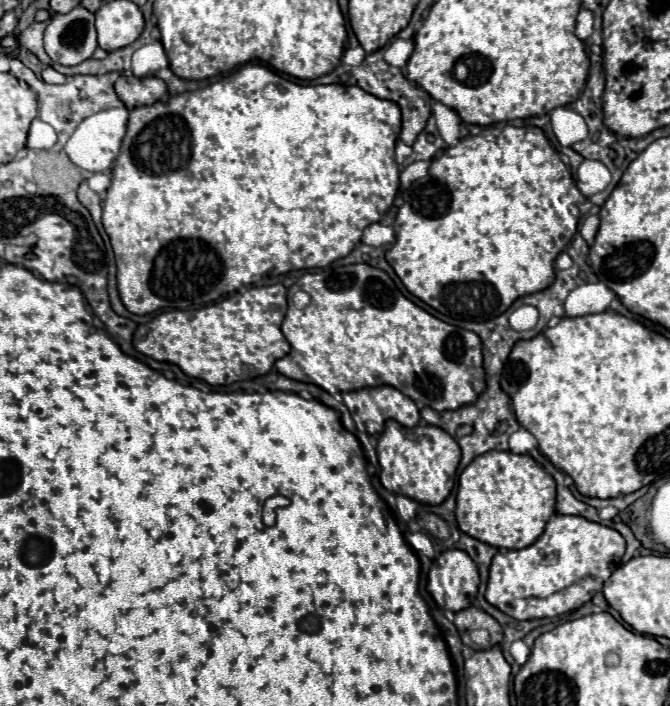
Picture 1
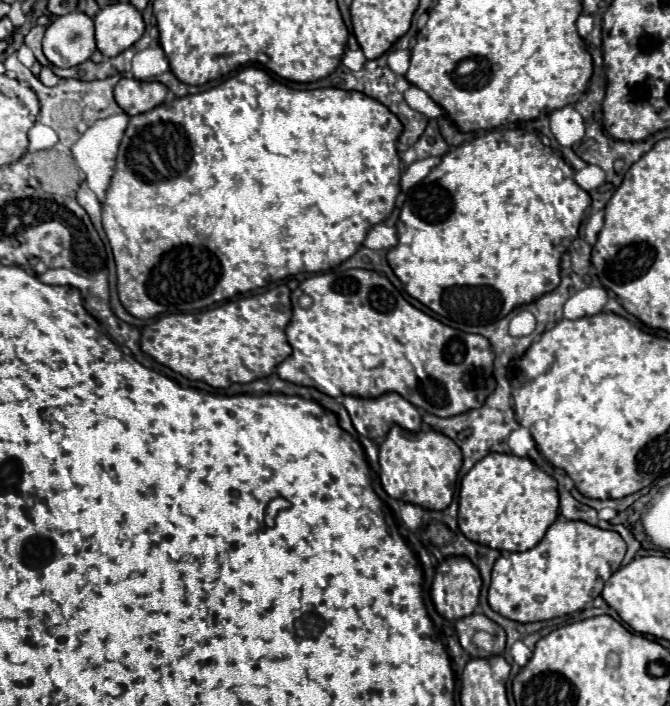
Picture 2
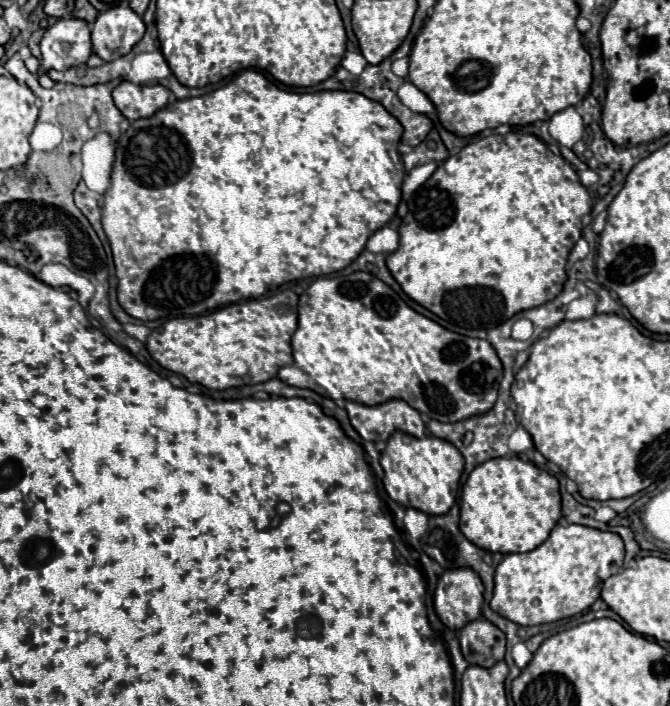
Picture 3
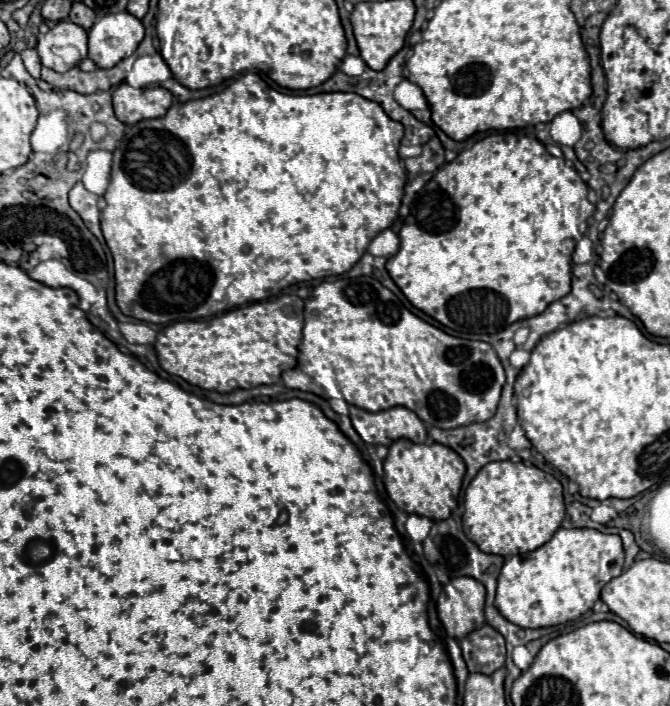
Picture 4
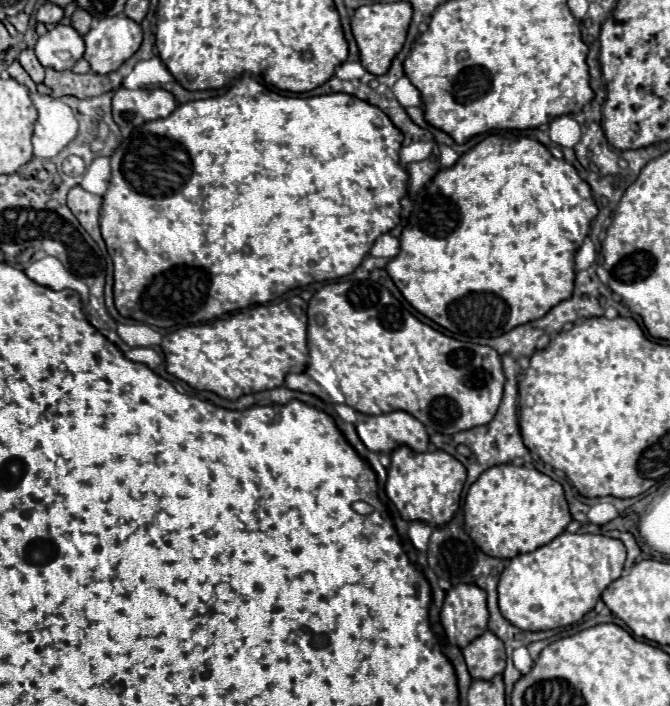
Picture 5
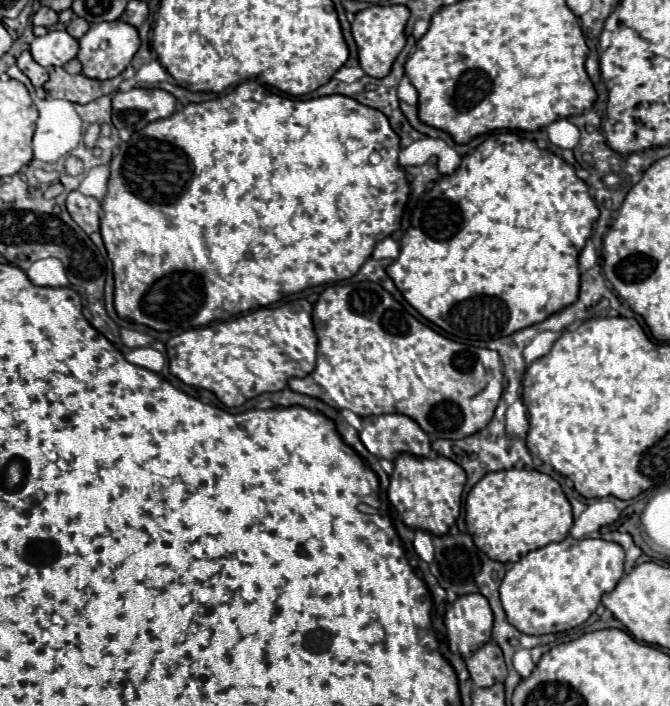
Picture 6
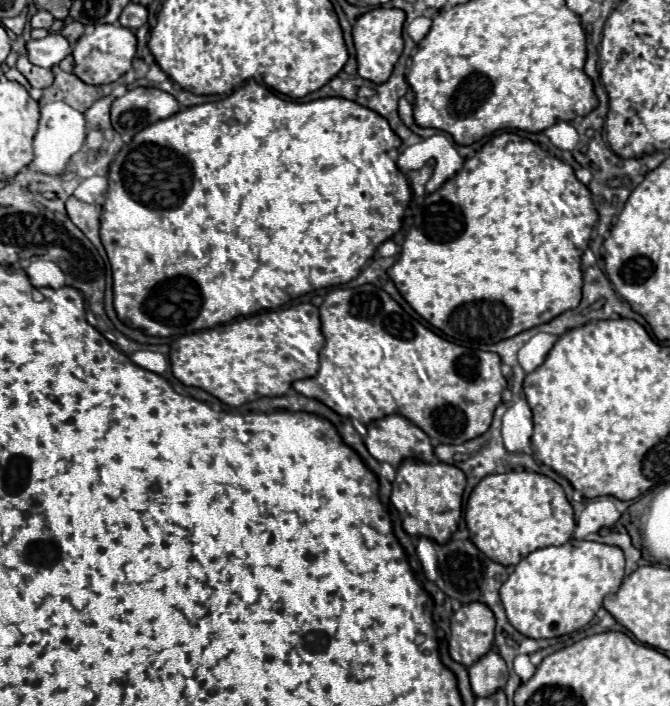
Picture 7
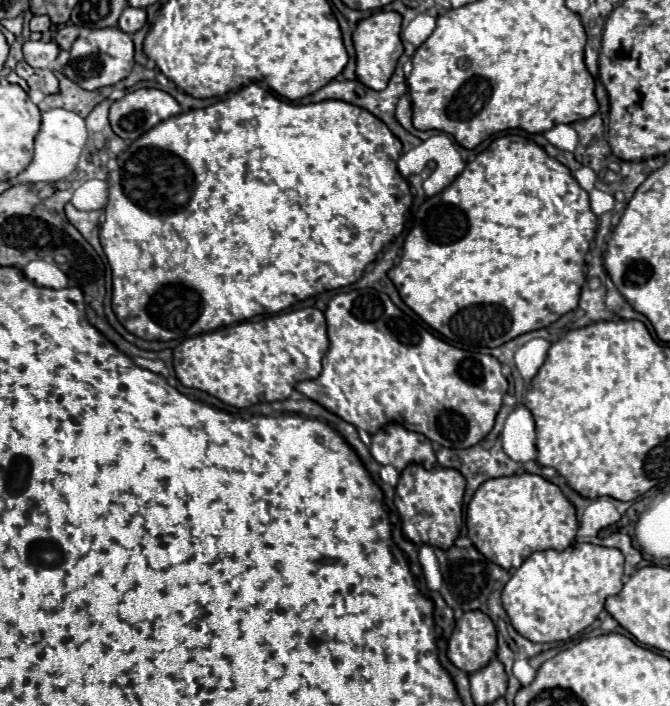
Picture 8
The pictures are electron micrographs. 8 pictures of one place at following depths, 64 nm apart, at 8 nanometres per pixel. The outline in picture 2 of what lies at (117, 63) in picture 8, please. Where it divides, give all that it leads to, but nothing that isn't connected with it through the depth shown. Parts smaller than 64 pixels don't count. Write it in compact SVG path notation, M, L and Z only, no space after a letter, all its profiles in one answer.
M116 2L102 8L96 18L96 44L106 56L118 56L144 34L142 14L130 2Z

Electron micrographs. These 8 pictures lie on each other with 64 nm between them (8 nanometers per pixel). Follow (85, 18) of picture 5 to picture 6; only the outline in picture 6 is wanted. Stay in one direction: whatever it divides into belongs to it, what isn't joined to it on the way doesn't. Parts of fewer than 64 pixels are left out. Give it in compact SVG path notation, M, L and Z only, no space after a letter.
M74 16L74 18L70 20L70 24L68 24L68 28L66 28L66 30L68 30L76 40L78 40L80 36L84 36L84 32L88 30L88 26L90 26L90 24L88 24L84 18Z

